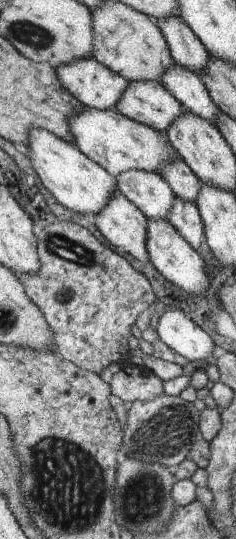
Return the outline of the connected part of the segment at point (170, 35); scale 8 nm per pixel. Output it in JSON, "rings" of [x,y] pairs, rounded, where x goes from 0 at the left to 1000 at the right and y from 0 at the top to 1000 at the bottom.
{"rings":[[[708,30],[657,37],[657,45],[682,54],[737,115],[835,137],[877,122],[881,93],[775,35]]]}

